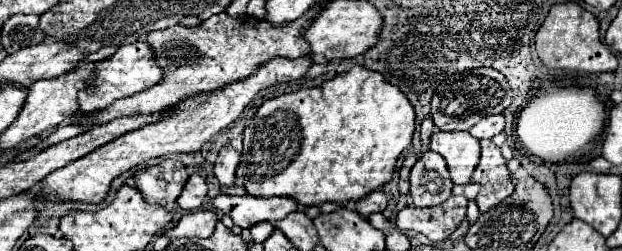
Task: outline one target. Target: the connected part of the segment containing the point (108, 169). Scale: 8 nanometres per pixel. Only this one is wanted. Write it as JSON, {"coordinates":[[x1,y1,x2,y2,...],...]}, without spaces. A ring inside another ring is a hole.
{"coordinates":[[304,55,298,59,284,59,284,57,274,57,260,67,254,69,252,75,228,83,220,89,206,91,192,95,192,99,182,99,170,109,164,109,160,119,156,123,144,125,140,129,128,131,120,135,118,139,98,147,90,155,84,155,84,159,76,159,70,165,50,173,44,179,44,197,50,199,62,199,62,201,86,201,86,203,100,203,110,187,110,181,118,177,120,173,132,169,132,167,142,167,148,163,148,159,154,157,164,157,168,153,192,153,198,151,206,141,210,141,218,131,228,127,240,113,242,109,256,97,260,89,266,89,276,83,286,83,294,81,306,75,306,71,312,67,312,57]]}

